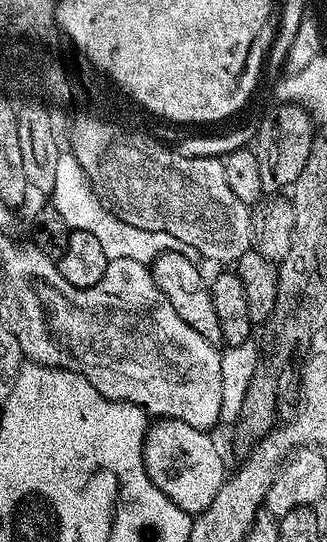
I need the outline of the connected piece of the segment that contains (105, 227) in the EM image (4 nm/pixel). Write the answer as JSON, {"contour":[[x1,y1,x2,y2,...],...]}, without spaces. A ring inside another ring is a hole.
{"contour":[[61,151,58,158,50,204,58,210,58,214,62,214,62,218,66,218,69,230,74,232,86,230,86,234,94,234,94,238,98,238,98,243,102,245,102,250,106,250,108,261,130,258,134,262,151,265,152,261,158,259,164,252,181,251,182,245,178,238,158,230,138,230,138,226,130,226,122,222,113,212,108,211,102,201,96,197,92,183,88,181,82,166,78,166,78,162,72,157,71,151]]}

